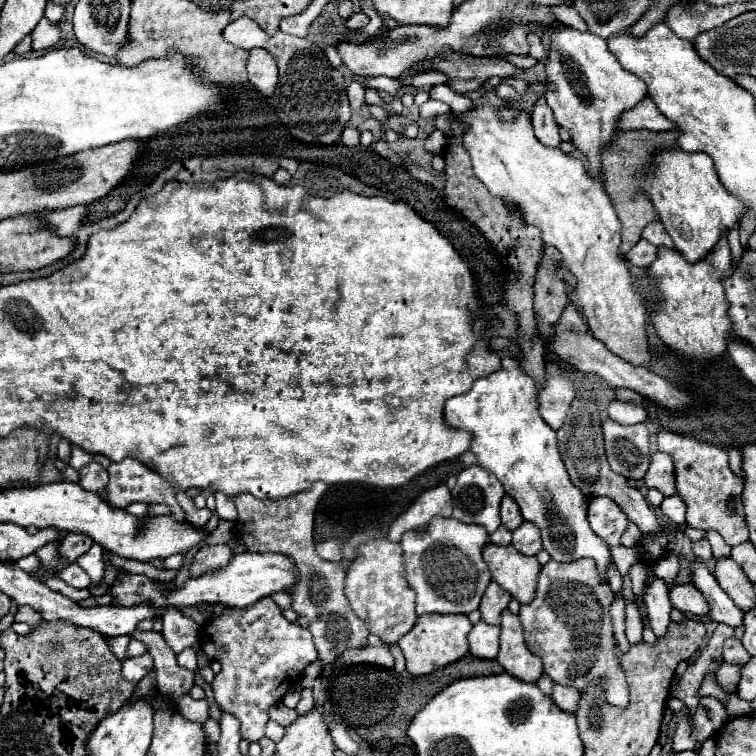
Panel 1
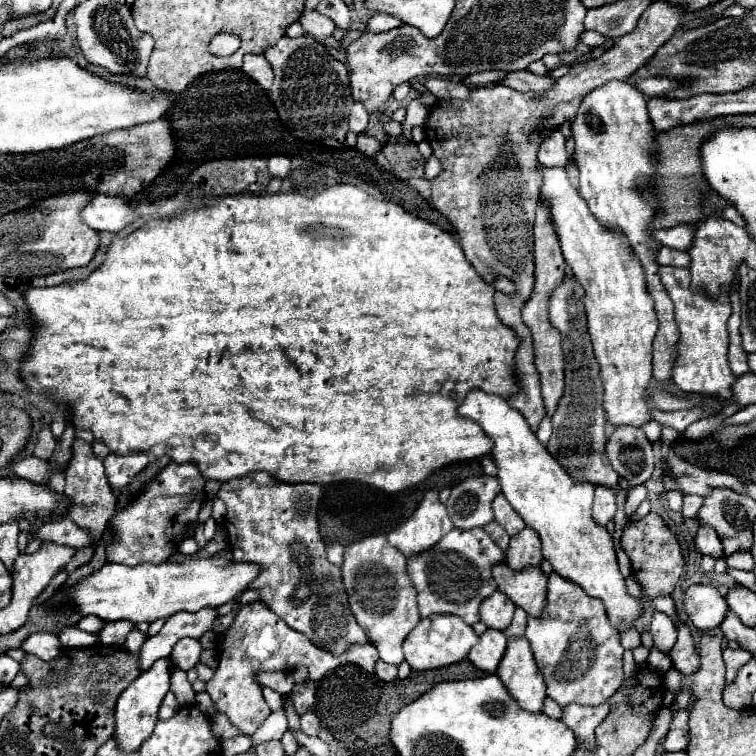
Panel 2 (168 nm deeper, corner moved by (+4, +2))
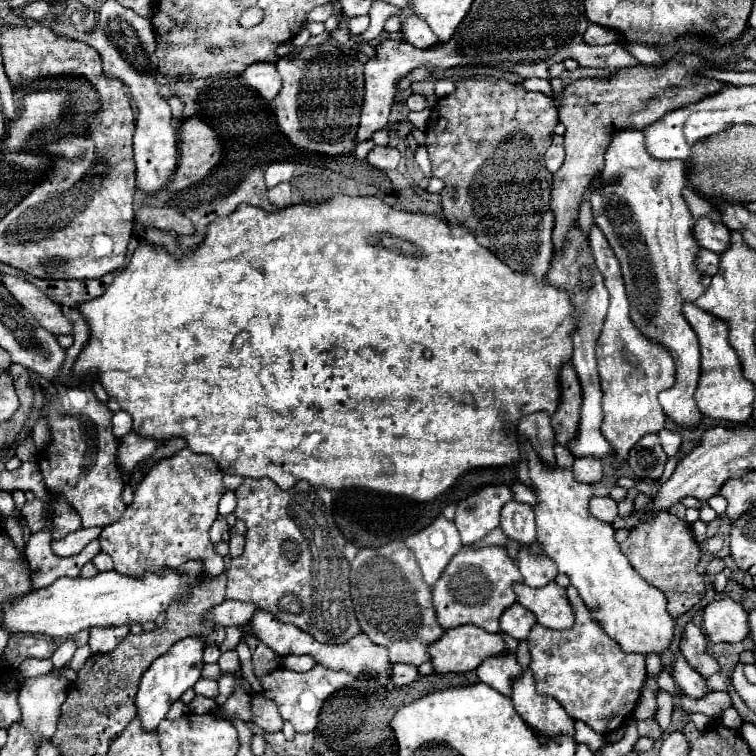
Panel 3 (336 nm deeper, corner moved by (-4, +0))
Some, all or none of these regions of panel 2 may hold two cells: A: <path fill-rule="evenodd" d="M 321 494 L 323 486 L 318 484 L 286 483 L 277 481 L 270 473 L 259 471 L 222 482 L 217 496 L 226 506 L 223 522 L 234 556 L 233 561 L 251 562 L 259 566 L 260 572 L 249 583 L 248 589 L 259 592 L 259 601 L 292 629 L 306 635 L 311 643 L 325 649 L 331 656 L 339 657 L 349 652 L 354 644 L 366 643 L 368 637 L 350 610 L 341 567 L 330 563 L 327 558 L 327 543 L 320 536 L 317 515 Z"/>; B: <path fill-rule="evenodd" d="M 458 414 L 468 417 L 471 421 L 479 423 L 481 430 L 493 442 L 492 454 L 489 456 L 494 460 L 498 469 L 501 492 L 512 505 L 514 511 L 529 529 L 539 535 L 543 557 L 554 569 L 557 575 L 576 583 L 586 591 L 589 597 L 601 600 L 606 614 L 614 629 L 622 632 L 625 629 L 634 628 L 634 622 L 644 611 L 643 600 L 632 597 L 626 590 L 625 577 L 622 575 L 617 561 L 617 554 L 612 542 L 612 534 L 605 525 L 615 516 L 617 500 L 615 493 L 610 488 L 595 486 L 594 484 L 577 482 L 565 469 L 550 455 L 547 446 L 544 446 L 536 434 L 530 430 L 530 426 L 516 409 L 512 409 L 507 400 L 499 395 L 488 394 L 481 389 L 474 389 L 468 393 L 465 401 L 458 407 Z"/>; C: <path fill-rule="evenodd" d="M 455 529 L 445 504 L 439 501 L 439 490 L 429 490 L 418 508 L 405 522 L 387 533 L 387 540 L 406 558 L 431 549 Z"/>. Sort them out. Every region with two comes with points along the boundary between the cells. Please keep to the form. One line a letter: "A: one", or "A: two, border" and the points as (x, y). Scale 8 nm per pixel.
A: one
B: two, border (595, 486), (592, 499), (592, 517), (604, 526)
C: one

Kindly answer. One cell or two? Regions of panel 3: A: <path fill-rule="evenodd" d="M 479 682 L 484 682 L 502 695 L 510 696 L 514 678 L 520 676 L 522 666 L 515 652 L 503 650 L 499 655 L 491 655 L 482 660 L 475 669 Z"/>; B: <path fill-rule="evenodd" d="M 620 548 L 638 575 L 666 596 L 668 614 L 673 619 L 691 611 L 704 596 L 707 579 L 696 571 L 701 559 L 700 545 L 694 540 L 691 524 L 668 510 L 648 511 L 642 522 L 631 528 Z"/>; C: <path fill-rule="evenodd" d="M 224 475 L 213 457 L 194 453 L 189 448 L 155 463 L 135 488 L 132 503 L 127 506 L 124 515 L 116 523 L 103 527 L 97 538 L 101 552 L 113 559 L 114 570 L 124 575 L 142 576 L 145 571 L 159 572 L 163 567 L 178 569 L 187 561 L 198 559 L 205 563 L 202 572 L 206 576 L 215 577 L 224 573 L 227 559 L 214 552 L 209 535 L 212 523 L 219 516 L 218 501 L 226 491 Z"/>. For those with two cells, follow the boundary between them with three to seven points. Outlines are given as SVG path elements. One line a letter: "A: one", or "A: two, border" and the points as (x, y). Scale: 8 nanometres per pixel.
A: one
B: one
C: one

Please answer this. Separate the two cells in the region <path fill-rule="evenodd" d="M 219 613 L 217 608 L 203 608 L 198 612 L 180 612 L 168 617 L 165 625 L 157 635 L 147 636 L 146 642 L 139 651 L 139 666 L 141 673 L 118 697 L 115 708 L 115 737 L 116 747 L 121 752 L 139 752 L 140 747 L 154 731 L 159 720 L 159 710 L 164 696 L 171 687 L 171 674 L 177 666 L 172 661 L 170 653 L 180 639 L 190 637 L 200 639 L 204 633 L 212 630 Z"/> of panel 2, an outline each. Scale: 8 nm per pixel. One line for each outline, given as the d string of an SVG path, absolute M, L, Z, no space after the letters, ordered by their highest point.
M203 608L198 612L180 612L168 617L157 635L147 636L146 642L139 651L141 672L146 672L157 659L168 657L172 647L180 639L185 637L200 639L204 633L212 630L218 616L217 608Z
M172 657L157 659L146 672L141 672L118 697L115 708L115 737L116 747L121 752L139 752L140 747L154 731L159 720L159 710L164 696L171 687L171 674L177 666Z

